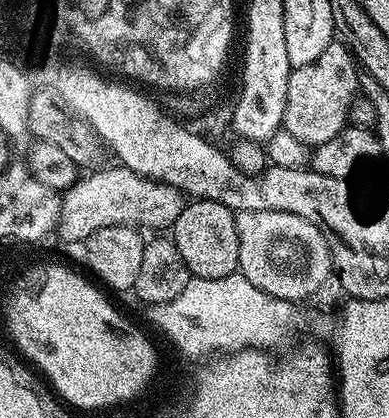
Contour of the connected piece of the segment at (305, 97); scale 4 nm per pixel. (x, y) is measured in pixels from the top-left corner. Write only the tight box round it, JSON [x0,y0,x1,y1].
[282,41,360,148]

